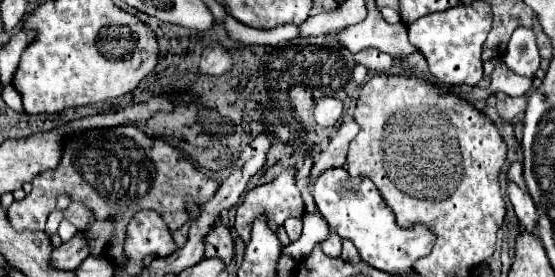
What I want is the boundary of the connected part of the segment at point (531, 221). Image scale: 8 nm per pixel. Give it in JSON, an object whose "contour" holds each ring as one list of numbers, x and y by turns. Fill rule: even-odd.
{"contour":[[509,180,507,182,507,196,509,196,509,200,511,200,513,208,515,208,515,214,517,214,519,222,521,222,521,226,527,228,527,232,537,234,537,226,535,226,537,214,535,214,535,204,533,204,529,192,521,190,513,180]]}

